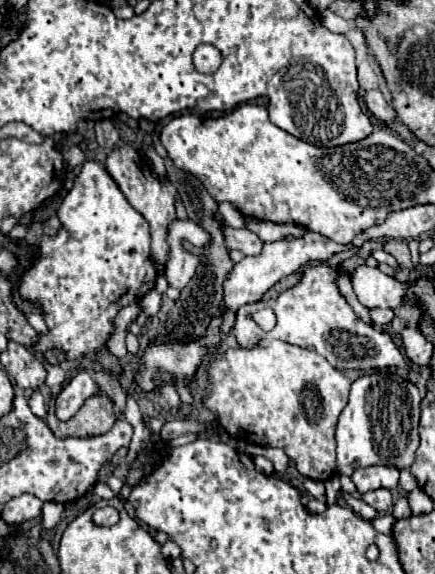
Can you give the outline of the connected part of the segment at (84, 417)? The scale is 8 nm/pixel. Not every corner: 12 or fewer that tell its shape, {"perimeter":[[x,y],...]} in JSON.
{"perimeter":[[91,396],[67,422],[47,412],[57,438],[87,438],[109,432],[115,424],[113,402]]}

